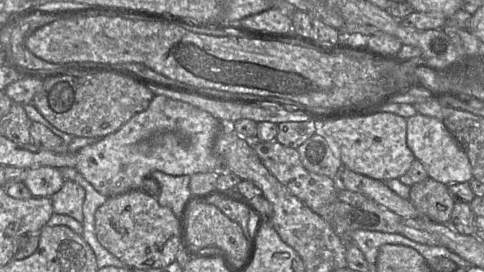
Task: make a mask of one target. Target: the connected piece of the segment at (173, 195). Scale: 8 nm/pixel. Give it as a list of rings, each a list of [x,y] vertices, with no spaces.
[[[153,171],[150,176],[160,185],[160,192],[157,197],[158,203],[170,208],[178,217],[186,202],[191,198],[191,176],[173,176],[161,171]]]

